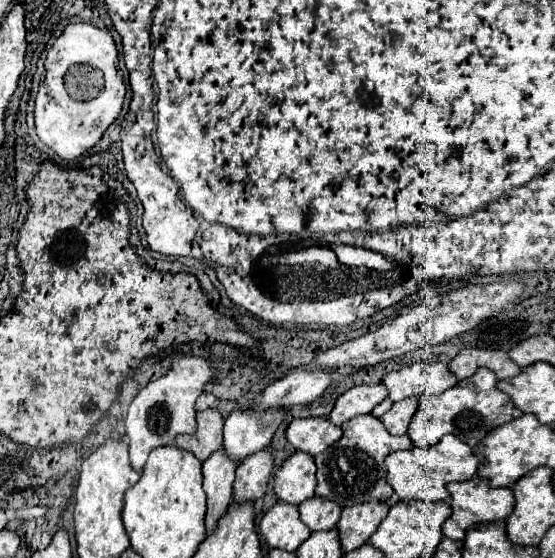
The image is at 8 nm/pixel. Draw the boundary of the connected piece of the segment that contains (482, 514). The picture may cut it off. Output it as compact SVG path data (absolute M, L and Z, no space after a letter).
M472 476L466 482L452 482L448 486L448 492L450 492L450 498L452 498L452 502L450 502L452 514L442 524L442 534L450 540L462 540L466 536L466 530L472 524L504 520L514 508L514 494L512 494L510 488L490 488L490 484L480 476Z

